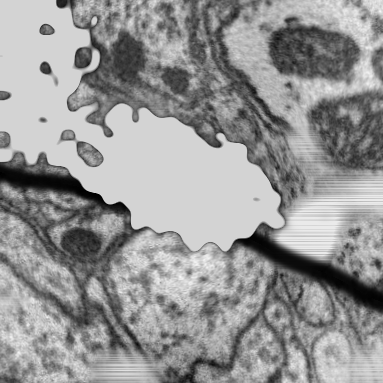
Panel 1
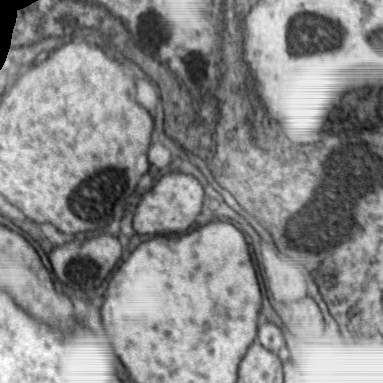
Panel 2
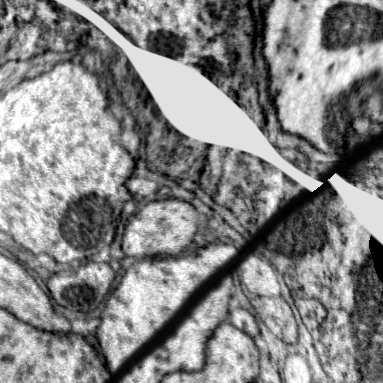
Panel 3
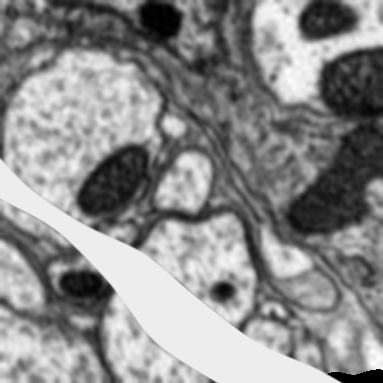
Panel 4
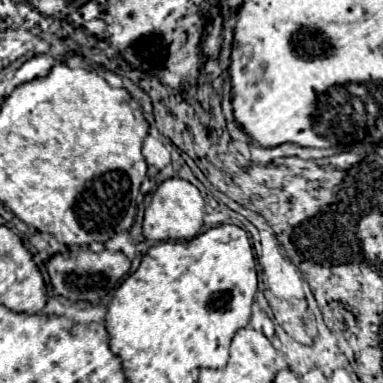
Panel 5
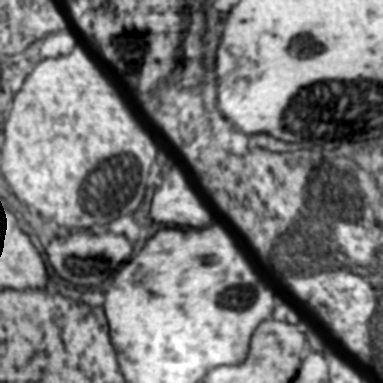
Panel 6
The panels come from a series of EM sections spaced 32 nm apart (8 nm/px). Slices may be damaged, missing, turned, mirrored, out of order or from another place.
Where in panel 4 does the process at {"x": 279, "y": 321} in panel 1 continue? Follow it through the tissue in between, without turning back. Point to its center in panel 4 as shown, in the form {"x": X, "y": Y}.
{"x": 271, "y": 308}

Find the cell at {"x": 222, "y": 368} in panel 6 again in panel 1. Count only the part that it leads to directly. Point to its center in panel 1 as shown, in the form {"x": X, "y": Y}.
{"x": 259, "y": 355}

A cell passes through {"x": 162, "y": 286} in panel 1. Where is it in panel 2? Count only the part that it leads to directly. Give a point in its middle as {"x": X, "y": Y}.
{"x": 179, "y": 315}

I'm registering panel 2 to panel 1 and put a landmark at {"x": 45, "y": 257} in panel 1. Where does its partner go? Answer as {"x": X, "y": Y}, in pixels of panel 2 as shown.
{"x": 47, "y": 288}

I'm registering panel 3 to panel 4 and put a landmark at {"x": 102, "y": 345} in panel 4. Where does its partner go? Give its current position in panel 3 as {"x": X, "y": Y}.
{"x": 104, "y": 348}

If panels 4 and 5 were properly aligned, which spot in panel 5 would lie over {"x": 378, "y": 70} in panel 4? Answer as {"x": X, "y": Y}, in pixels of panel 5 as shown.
{"x": 374, "y": 100}

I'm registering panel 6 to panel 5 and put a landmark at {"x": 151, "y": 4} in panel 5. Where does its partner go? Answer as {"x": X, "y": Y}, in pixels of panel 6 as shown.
{"x": 131, "y": 0}

